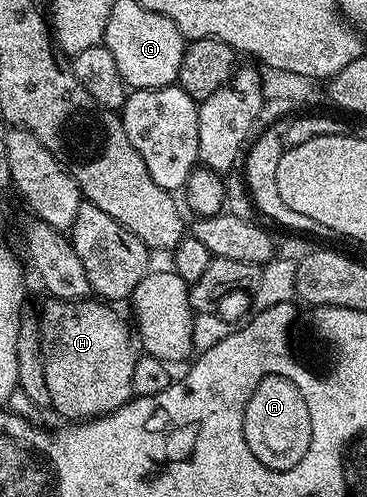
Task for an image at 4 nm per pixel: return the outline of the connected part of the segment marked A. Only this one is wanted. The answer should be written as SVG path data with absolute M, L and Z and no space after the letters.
M264 380L264 384L260 384L260 392L256 392L256 396L252 396L251 402L246 402L244 437L246 446L250 446L254 458L258 458L258 462L262 462L262 466L275 472L285 472L298 466L298 462L302 462L302 458L306 458L306 450L310 450L310 438L312 437L310 410L304 405L304 399L298 389L292 388L292 384L287 384L285 380Z

